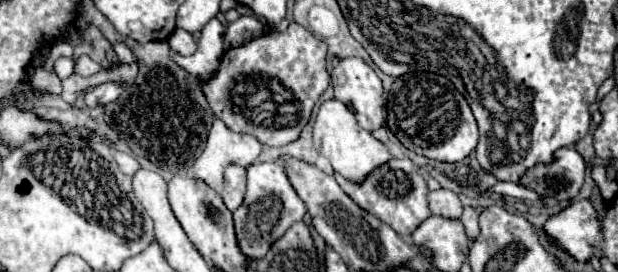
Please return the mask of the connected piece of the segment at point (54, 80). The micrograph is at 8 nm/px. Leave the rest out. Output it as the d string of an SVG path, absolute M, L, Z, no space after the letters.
M37 67L35 77L31 79L31 87L49 95L61 95L61 79L55 75L55 71L45 71Z

